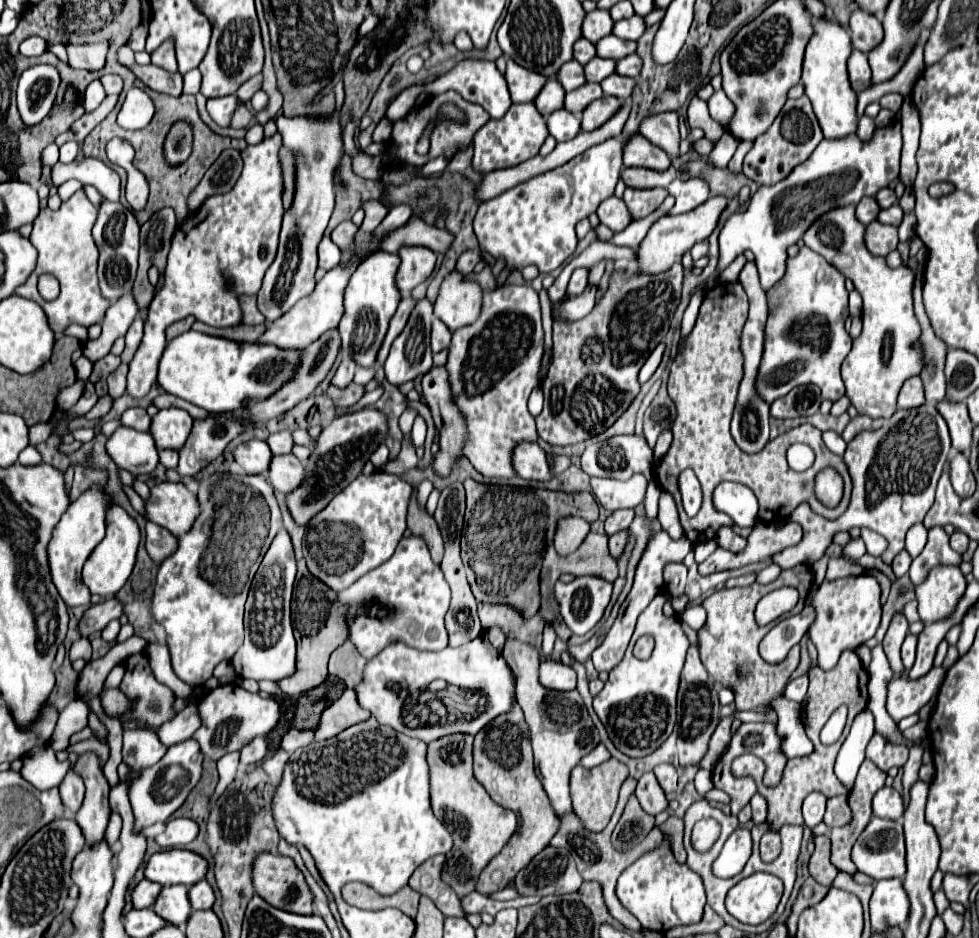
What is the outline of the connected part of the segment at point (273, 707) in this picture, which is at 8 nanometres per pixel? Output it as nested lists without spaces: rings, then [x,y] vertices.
[[[224,684],[210,690],[198,702],[198,716],[202,720],[198,732],[192,736],[198,740],[202,754],[210,760],[218,760],[228,752],[240,750],[256,736],[266,736],[280,718],[280,706],[272,698],[262,698],[260,694],[252,694],[236,684]]]

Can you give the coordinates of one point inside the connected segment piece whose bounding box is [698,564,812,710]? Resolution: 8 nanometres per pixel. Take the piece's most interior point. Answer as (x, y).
(729, 640)

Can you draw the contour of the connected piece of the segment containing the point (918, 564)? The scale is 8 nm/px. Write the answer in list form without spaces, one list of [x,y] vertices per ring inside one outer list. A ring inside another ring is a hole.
[[[934,526],[928,530],[928,544],[922,550],[922,554],[912,562],[910,566],[910,580],[912,584],[920,584],[924,576],[930,572],[930,568],[938,564],[960,564],[962,556],[954,552],[948,544],[948,534],[942,526]]]

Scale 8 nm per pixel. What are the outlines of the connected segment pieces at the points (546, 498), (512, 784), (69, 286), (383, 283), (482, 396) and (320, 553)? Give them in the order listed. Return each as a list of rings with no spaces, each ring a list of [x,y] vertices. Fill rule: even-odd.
[[[464,480],[466,488],[466,577],[478,604],[508,604],[530,620],[540,606],[538,574],[546,548],[546,532],[552,542],[562,516],[578,516],[586,522],[598,518],[598,506],[590,492],[554,492],[544,488],[520,488],[480,484]]]
[[[514,703],[510,712],[496,716],[486,728],[482,728],[482,732],[474,736],[474,778],[486,788],[494,802],[506,806],[518,816],[518,832],[514,832],[506,848],[502,848],[502,852],[498,852],[494,860],[490,860],[490,864],[480,872],[476,880],[476,890],[480,894],[502,890],[510,880],[514,880],[518,870],[522,870],[540,850],[548,846],[550,838],[558,830],[558,818],[536,776],[528,732],[530,730],[524,722],[522,710]]]
[[[78,190],[72,198],[62,202],[62,206],[56,212],[52,212],[50,208],[42,210],[40,216],[36,218],[34,230],[30,234],[30,242],[38,250],[38,262],[36,262],[34,272],[28,276],[28,280],[24,284],[20,284],[16,288],[14,294],[28,298],[28,300],[42,306],[52,332],[56,332],[54,334],[56,338],[64,336],[64,328],[72,322],[86,326],[86,328],[102,322],[104,312],[110,306],[110,302],[104,300],[100,294],[98,276],[96,276],[98,250],[96,250],[96,244],[94,244],[92,234],[90,234],[92,226],[96,222],[96,216],[98,216],[98,208],[86,198],[84,190]],[[40,274],[52,274],[58,278],[60,294],[56,300],[46,302],[40,296],[40,292],[36,288]]]
[[[374,252],[370,254],[350,276],[350,284],[344,292],[344,316],[340,320],[340,334],[342,334],[342,348],[350,352],[350,356],[360,366],[374,366],[376,352],[386,336],[388,322],[398,308],[400,292],[396,286],[396,272],[398,272],[398,254]]]
[[[504,284],[492,292],[486,292],[482,316],[474,324],[464,326],[452,334],[446,370],[450,374],[454,404],[466,420],[462,454],[482,476],[488,478],[516,476],[510,464],[512,448],[516,446],[518,440],[528,440],[528,442],[538,440],[536,424],[526,408],[526,402],[532,388],[538,386],[538,370],[540,370],[542,354],[544,354],[544,330],[540,320],[540,302],[538,302],[538,292],[530,284],[522,284],[522,286]]]
[[[360,474],[334,500],[318,512],[306,526],[304,560],[310,574],[330,590],[340,592],[354,584],[362,574],[386,562],[406,530],[406,510],[412,486],[396,474]]]

